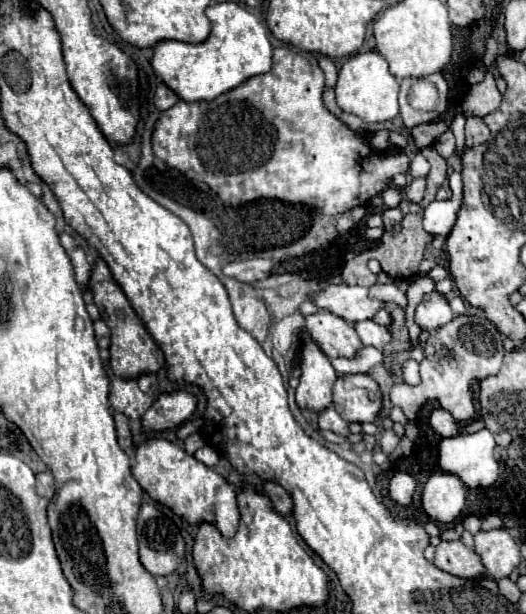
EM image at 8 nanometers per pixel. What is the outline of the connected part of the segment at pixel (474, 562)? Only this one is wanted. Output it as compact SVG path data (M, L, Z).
M440 541L440 545L436 547L434 565L446 573L466 579L486 577L486 569L480 563L476 551L464 547L462 541Z

